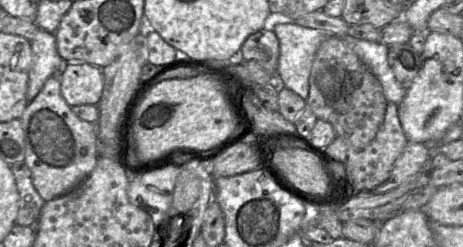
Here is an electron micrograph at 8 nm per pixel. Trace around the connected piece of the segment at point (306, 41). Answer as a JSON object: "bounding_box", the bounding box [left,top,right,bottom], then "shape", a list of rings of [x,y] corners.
{"bounding_box":[273,18,333,100],"shape":[[[288,18],[279,20],[273,32],[279,41],[279,84],[306,100],[310,70],[320,44],[333,36],[325,30],[300,26]]]}

